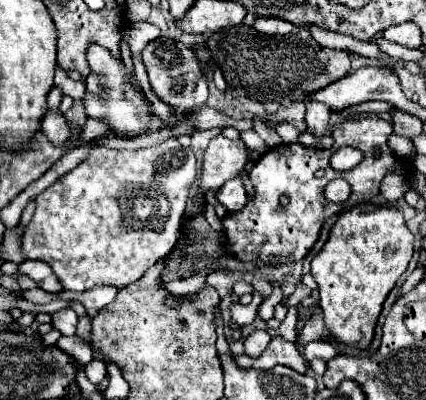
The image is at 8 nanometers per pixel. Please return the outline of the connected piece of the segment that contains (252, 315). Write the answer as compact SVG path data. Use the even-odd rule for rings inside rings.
M253 293L253 299L248 305L232 303L231 318L238 326L250 325L257 317L257 310L264 298L259 293Z

